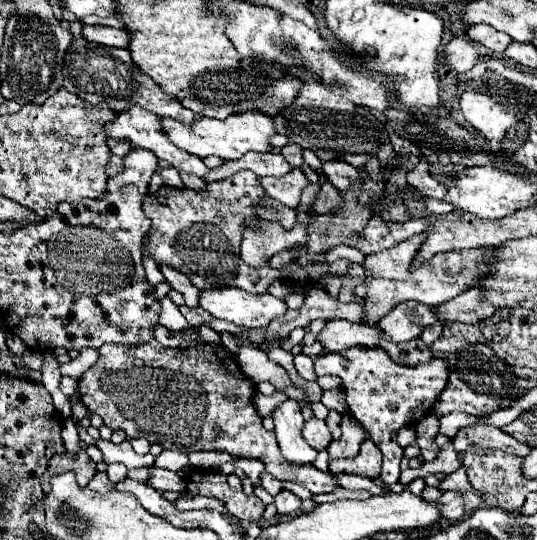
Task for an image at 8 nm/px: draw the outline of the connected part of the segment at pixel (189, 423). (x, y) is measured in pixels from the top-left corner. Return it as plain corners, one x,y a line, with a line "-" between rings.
156,341
142,343
138,347
124,345
104,345
98,349
98,361
82,375
78,383
78,397
86,409
100,415
104,423
114,431
122,429
128,439
144,437
150,443
158,443
162,449
194,453
194,451
226,451
236,457
260,459
266,471
280,481
292,481
304,485
310,493
330,493
336,489
332,475
318,471
312,464
288,463
278,449
276,435
262,427
262,419
252,405
252,395
256,393
254,383
240,371
238,363
224,351
222,345
208,345
206,351
198,349
170,349

